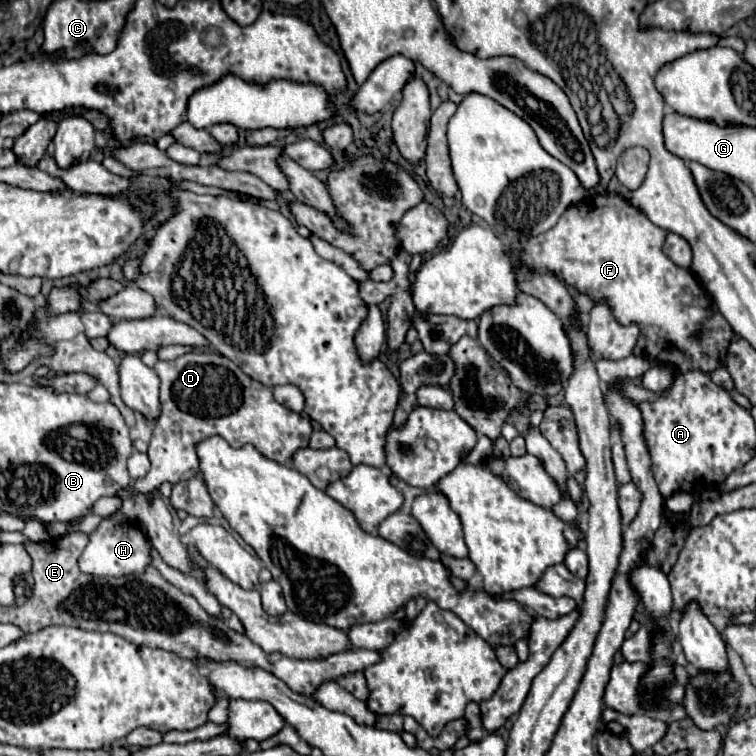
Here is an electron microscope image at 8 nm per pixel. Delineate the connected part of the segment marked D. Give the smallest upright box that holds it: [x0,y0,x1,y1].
[130,350,312,494]

